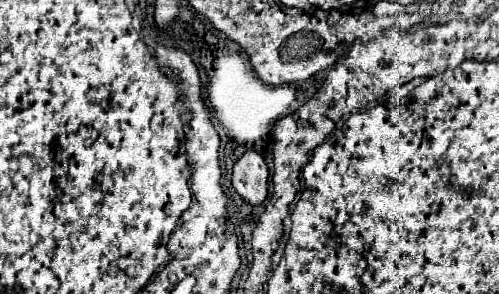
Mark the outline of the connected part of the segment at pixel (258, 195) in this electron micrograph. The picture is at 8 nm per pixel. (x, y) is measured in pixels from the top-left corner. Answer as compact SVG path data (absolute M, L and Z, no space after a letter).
M251 149L245 151L233 165L231 185L251 205L259 205L267 197L267 177L269 171L263 161L263 155Z

